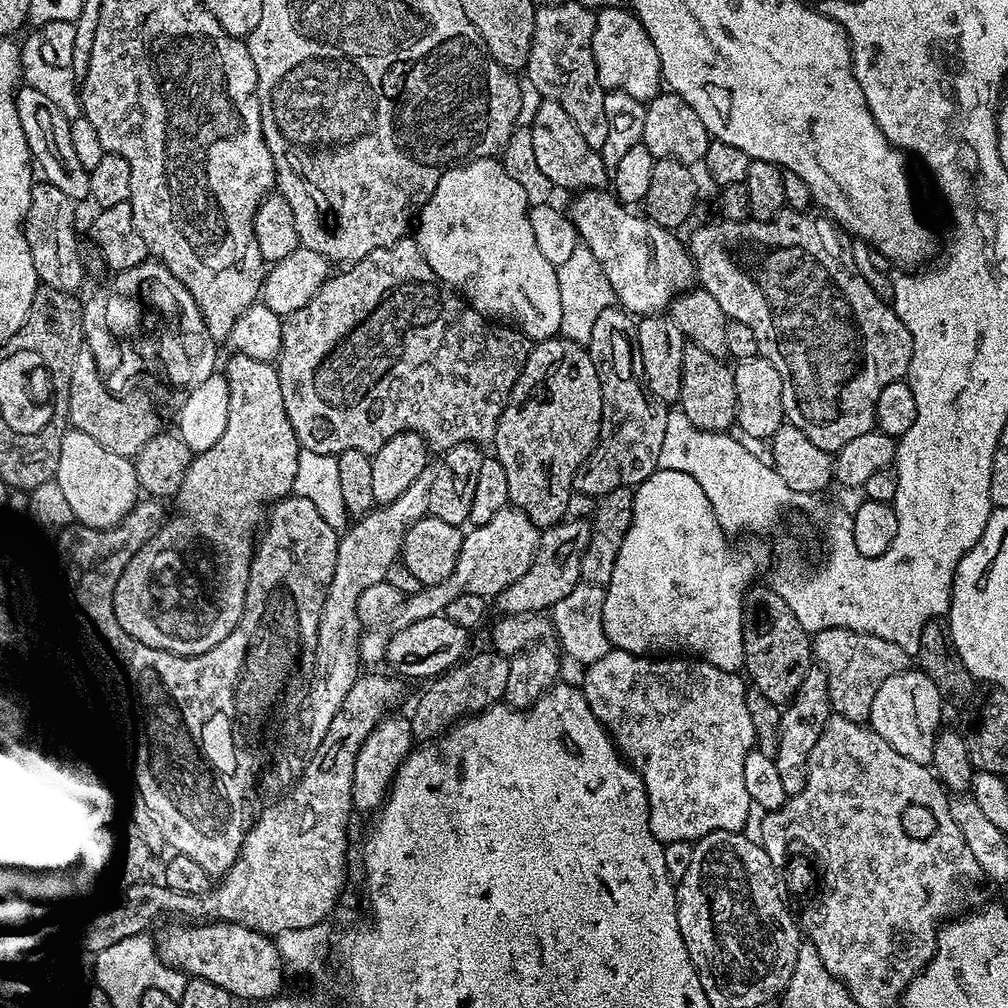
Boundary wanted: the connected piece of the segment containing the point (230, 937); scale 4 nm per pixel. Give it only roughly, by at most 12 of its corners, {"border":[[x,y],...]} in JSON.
{"border":[[213,921],[172,933],[171,965],[268,1002],[286,963],[269,936]]}

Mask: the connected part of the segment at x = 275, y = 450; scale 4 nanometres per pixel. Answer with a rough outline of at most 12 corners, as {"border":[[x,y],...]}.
{"border":[[236,352],[195,453],[116,583],[128,633],[203,656],[240,625],[300,439],[275,363]]}

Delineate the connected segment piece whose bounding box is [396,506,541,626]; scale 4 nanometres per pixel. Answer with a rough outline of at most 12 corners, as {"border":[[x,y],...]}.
{"border":[[504,508],[471,527],[441,583],[409,595],[399,625],[453,600],[494,598],[533,564],[541,531]]}

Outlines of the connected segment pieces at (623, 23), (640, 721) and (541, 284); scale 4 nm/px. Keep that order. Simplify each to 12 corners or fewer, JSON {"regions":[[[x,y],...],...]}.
{"regions":[[[596,12],[598,82],[645,102],[661,95],[660,55],[636,13]],[[609,650],[594,718],[661,844],[738,832],[756,735],[740,672]],[[496,158],[442,174],[414,239],[469,306],[560,331],[557,265]]]}

